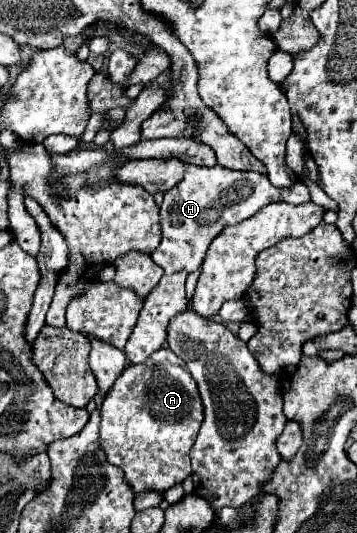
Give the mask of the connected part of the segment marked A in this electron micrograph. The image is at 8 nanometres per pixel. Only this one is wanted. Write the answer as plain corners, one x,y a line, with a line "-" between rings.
169,348
153,352
143,364
131,364
117,378
101,404
101,430
99,442
107,452
107,460
125,472
125,480
133,486
135,494
145,490
165,492
183,482
191,474
189,450
195,444
199,426
203,422
203,404
197,384
189,374
185,362

